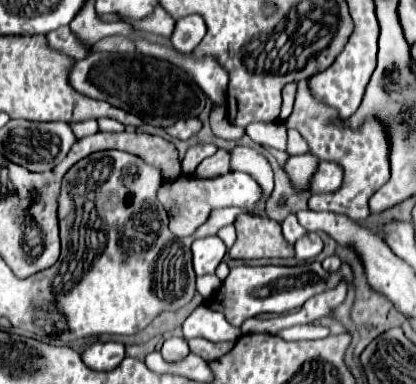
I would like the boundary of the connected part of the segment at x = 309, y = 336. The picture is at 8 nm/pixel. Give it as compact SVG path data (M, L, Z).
M293 326L293 328L283 328L277 334L283 340L315 340L315 338L325 338L331 330L325 326Z

